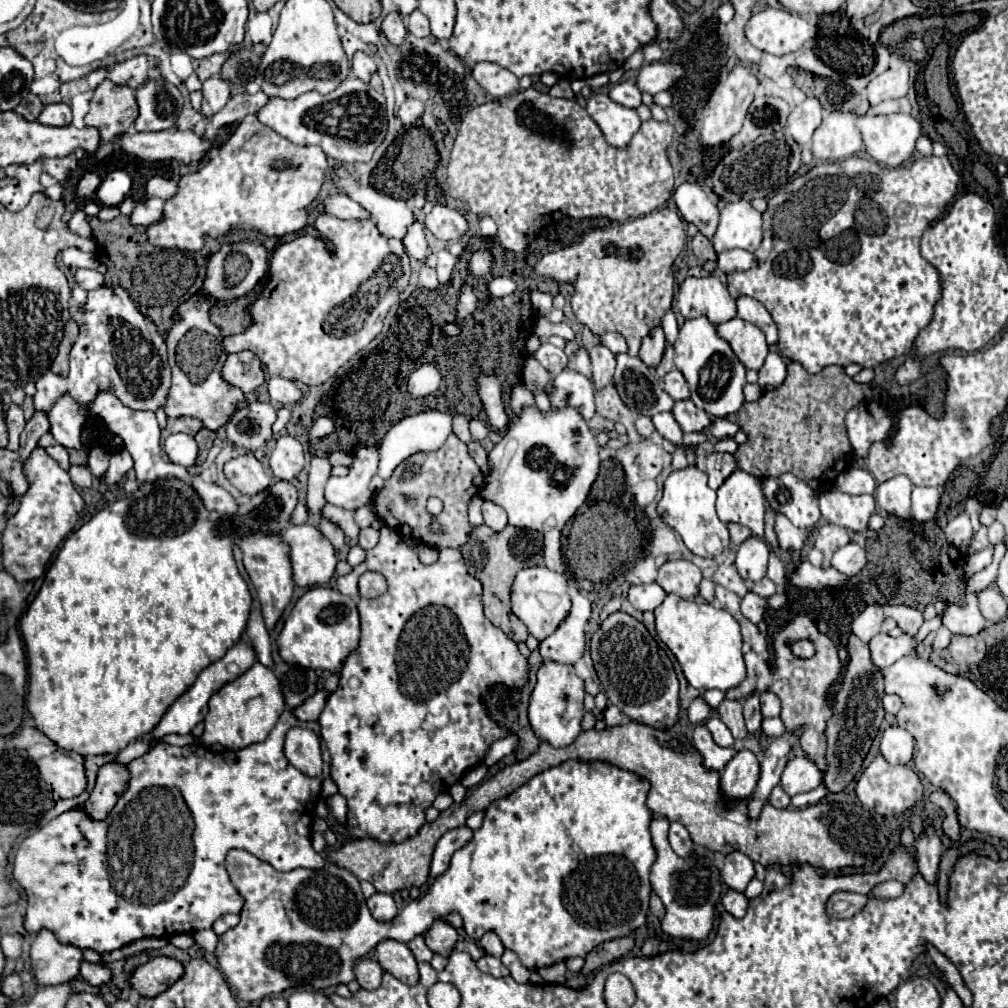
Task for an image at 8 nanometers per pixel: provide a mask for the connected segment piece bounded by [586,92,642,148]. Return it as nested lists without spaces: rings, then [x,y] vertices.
[[[604,92],[592,94],[586,102],[586,110],[614,148],[626,148],[642,124],[636,110],[612,102]]]

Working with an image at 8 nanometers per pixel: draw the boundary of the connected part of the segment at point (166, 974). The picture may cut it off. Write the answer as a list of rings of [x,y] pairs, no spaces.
[[[156,956],[132,972],[130,984],[142,996],[152,998],[162,994],[166,988],[170,988],[174,980],[180,980],[182,972],[184,972],[184,966],[178,960],[168,956]]]

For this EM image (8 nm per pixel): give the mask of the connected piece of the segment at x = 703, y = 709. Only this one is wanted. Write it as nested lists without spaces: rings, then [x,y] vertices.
[[[698,696],[688,708],[688,718],[694,724],[702,724],[710,716],[710,712],[712,712],[712,708],[706,704],[706,700],[702,696]]]

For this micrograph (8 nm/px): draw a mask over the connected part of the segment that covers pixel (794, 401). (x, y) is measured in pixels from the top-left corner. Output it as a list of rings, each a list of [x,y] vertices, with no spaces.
[[[790,362],[788,376],[778,388],[764,392],[756,402],[744,402],[736,414],[728,416],[728,420],[738,424],[748,436],[748,442],[738,446],[734,454],[738,468],[760,480],[790,472],[806,480],[816,492],[822,492],[826,490],[820,488],[824,476],[830,474],[832,486],[836,476],[844,472],[854,458],[844,426],[846,414],[862,400],[882,398],[886,398],[884,388],[856,384],[842,366],[828,366],[820,374],[810,374],[802,364]]]

